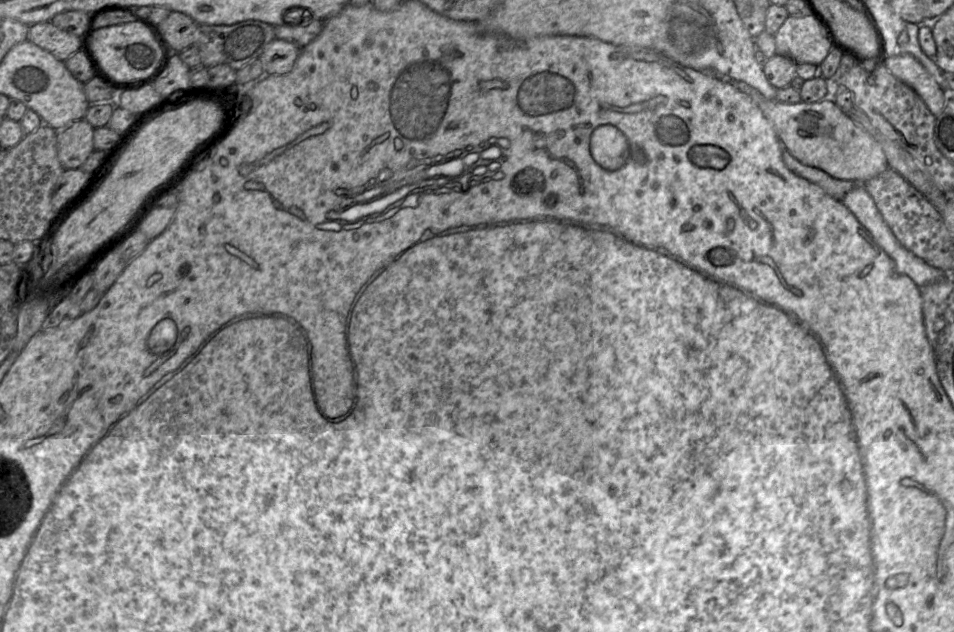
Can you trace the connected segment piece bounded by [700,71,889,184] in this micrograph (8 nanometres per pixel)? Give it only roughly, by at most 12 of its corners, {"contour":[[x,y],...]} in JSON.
{"contour":[[748,95],[802,164],[861,184],[889,168],[882,146],[830,96]]}

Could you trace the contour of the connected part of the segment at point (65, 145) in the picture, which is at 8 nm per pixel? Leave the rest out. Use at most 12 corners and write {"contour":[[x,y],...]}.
{"contour":[[84,118],[57,133],[64,168],[77,169],[93,152],[94,127]]}

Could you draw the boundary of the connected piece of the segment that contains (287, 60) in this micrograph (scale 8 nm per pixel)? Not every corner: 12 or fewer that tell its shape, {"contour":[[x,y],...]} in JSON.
{"contour":[[274,38],[260,54],[266,74],[286,74],[299,55]]}

